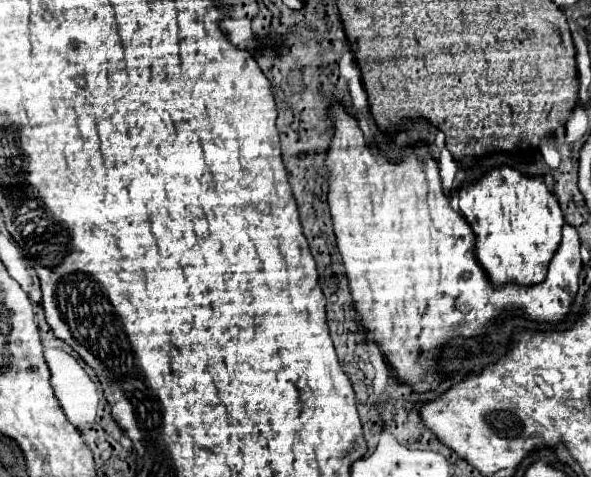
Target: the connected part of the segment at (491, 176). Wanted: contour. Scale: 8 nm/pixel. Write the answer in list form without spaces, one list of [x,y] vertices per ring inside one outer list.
[[[497,166],[479,176],[475,182],[465,182],[459,188],[459,210],[471,224],[475,236],[477,236],[477,256],[479,264],[487,272],[489,280],[499,286],[505,282],[519,282],[519,284],[535,284],[543,282],[547,274],[547,264],[553,256],[553,252],[559,246],[561,240],[561,226],[565,222],[563,212],[559,208],[559,200],[555,198],[555,192],[551,192],[545,184],[545,178],[541,174],[527,176],[515,170],[513,166]]]

